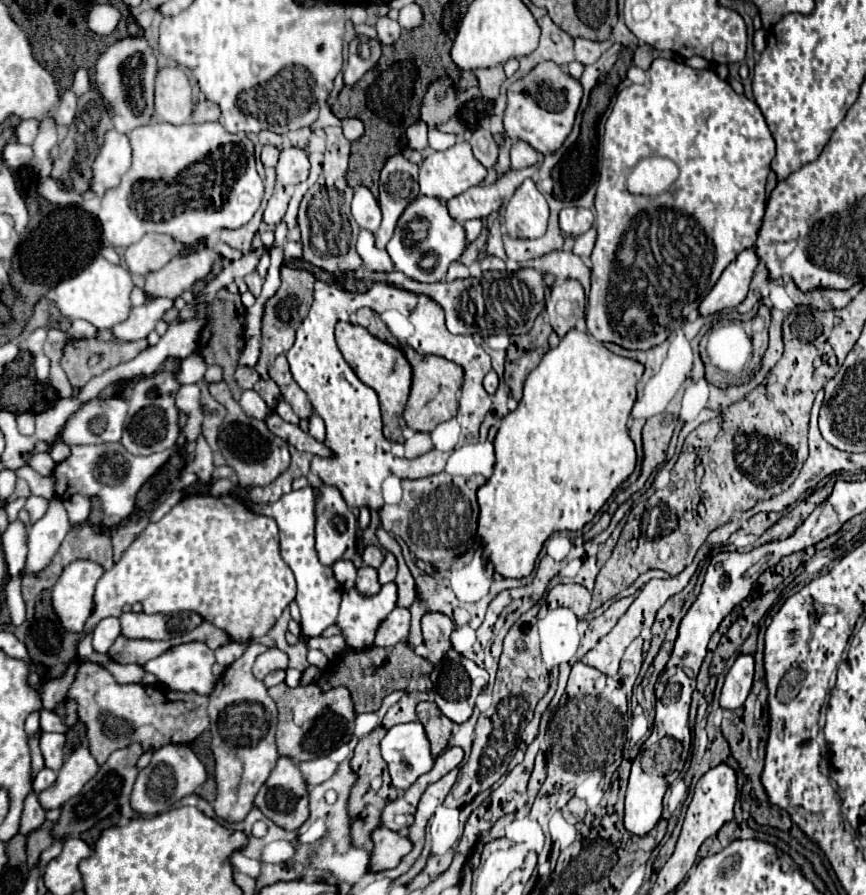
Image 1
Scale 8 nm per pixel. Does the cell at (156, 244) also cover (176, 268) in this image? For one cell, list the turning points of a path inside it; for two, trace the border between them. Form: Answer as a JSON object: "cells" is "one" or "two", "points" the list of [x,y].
{"cells":"two","points":[[147,275],[162,269],[171,259],[180,256],[180,254],[186,251]]}

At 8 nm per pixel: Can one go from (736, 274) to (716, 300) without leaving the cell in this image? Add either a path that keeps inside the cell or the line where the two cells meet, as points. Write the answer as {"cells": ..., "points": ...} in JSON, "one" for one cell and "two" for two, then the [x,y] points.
{"cells":"one","points":[[727,290],[716,298]]}

